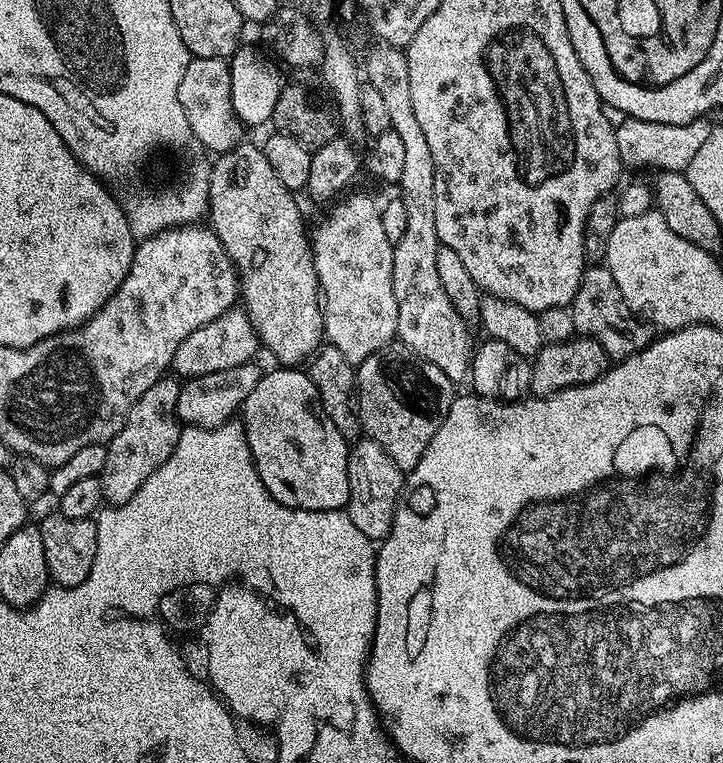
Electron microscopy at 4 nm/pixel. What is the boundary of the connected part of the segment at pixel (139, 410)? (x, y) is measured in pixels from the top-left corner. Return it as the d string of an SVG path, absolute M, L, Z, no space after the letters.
M175 375L161 376L154 386L150 386L150 390L146 390L146 394L142 394L142 398L138 398L138 402L134 402L118 434L108 441L106 466L99 477L102 494L109 505L130 502L142 482L146 482L146 478L150 478L150 474L154 474L154 470L158 470L158 466L170 458L182 431L175 414L180 386L181 381Z

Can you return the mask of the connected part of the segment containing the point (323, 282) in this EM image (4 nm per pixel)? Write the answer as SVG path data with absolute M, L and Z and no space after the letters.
M347 196L335 205L337 208L325 218L324 225L317 230L316 236L314 232L312 254L316 262L316 277L320 283L327 343L342 350L342 358L358 366L366 358L370 358L374 350L397 339L398 302L394 302L394 246L390 238L386 238L382 227L381 205L375 204L368 196Z

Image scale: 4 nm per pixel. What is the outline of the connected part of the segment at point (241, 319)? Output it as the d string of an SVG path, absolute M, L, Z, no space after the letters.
M233 308L222 315L211 317L206 326L199 327L189 337L179 340L175 354L170 357L170 368L177 377L192 379L247 364L259 348L256 331L247 313L243 309Z

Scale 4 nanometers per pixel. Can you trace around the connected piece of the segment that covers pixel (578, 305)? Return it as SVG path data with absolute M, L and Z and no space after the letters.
M607 266L585 267L570 311L577 333L598 342L613 361L619 362L638 354L654 339L653 329L632 312L626 298L622 298L622 290L618 290L618 282L614 282L614 274L610 274Z

